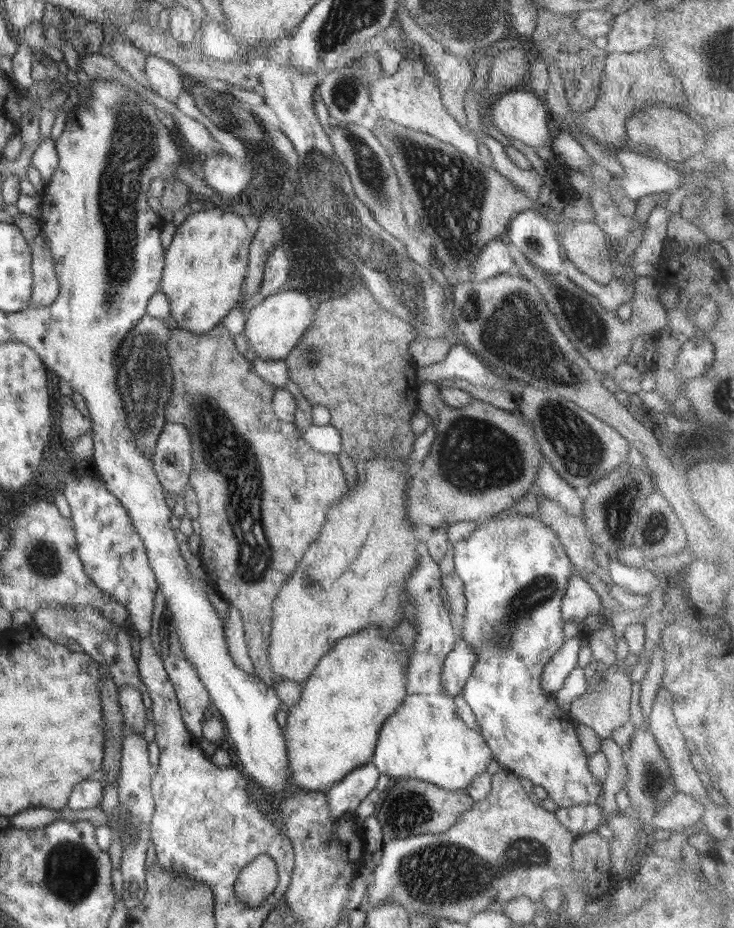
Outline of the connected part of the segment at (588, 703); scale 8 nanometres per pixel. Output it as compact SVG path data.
M618 663L602 669L600 678L595 681L590 691L578 696L572 702L568 713L574 720L589 726L603 740L612 736L612 732L620 729L630 721L631 686L633 679L624 674Z

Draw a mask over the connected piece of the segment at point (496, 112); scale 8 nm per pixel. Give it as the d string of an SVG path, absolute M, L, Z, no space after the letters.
M521 87L513 89L511 92L500 96L496 102L493 102L487 111L487 117L491 124L496 126L505 136L514 138L530 148L542 148L542 146L551 146L553 140L548 133L548 117L550 113L547 103L543 97L533 92L526 92Z

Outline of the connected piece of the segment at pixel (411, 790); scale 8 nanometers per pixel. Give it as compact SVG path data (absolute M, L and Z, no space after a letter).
M418 779L395 780L383 793L378 804L377 818L384 840L412 835L438 834L448 830L458 817L472 808L474 800L466 790L450 791Z

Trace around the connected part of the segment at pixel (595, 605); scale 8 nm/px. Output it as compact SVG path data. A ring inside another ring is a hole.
M577 574L569 577L566 593L562 597L561 611L564 622L572 621L581 626L588 614L604 615L600 596L590 583Z

